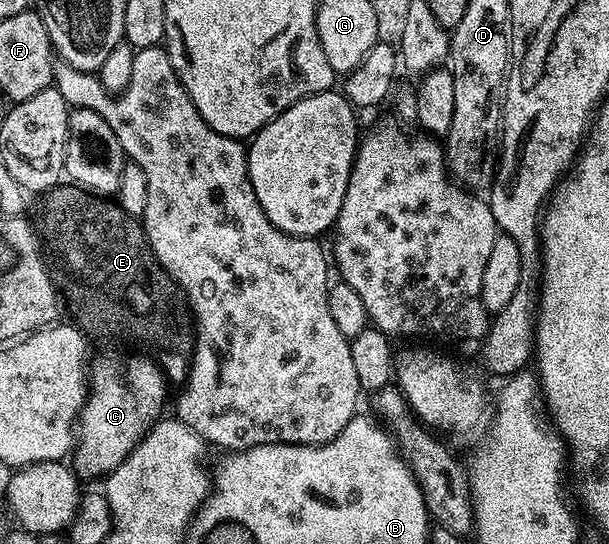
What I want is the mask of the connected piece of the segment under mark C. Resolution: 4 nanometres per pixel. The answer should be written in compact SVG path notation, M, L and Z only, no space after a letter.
M102 356L96 360L88 372L88 395L82 405L82 412L78 415L76 447L72 452L72 467L83 481L94 480L97 476L109 476L120 466L120 462L128 458L128 454L132 454L132 450L163 415L162 403L166 400L166 388L168 389L159 365L157 368L150 360L141 360L138 356L128 357L126 364L122 364L118 356Z

